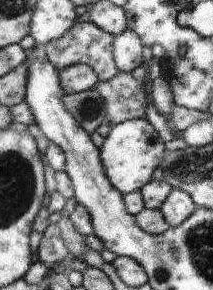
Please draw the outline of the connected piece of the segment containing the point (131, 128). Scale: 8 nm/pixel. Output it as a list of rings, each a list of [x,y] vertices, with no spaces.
[[[146,118],[128,120],[116,126],[105,138],[101,149],[102,165],[110,183],[125,195],[141,191],[148,182],[152,181],[151,175],[163,159],[163,151],[165,151],[163,143]]]

